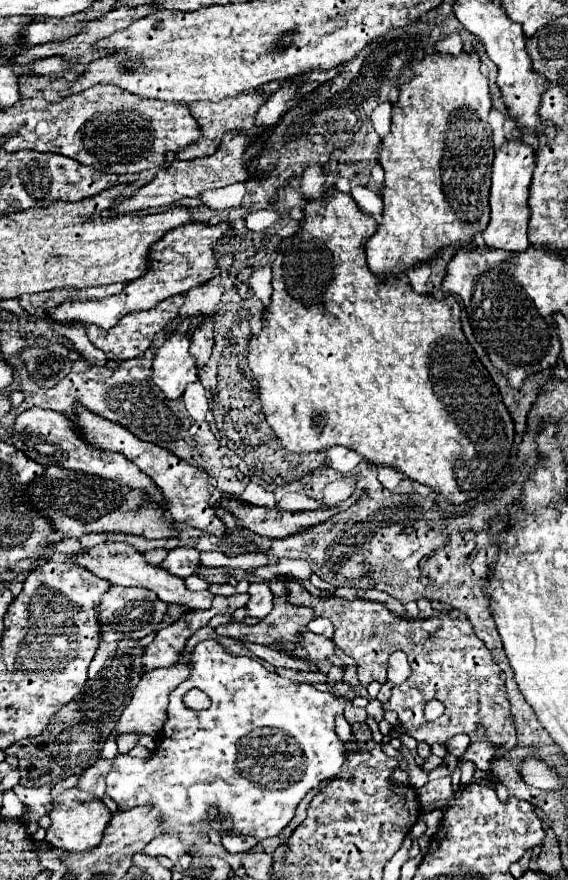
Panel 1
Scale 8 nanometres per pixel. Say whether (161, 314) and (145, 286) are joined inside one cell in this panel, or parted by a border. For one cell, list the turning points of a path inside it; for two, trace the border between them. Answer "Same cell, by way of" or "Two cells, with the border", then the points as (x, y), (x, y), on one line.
Two cells, with the border (108, 330), (114, 328), (126, 315), (137, 313), (141, 310), (150, 310), (157, 306), (159, 302), (171, 296), (184, 295)

